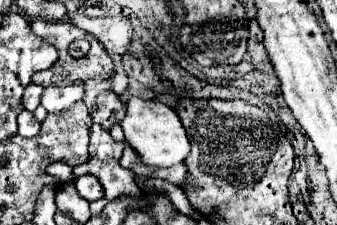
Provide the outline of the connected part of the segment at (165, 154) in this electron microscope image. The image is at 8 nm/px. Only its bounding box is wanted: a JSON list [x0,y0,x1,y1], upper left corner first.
[121,97,191,167]

